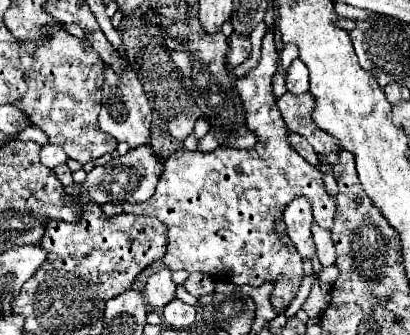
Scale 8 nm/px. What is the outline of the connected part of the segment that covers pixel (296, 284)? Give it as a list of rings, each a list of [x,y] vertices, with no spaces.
[[[266,32],[262,40],[262,58],[260,64],[236,80],[236,90],[242,100],[242,108],[246,114],[246,128],[256,134],[256,146],[250,150],[212,150],[212,152],[190,152],[186,148],[176,150],[166,158],[166,172],[160,178],[156,194],[144,204],[128,204],[124,202],[124,212],[156,216],[168,226],[168,252],[166,266],[172,270],[188,270],[202,272],[212,276],[216,282],[232,282],[232,284],[248,284],[262,286],[266,282],[274,284],[272,290],[272,308],[282,314],[288,308],[288,302],[296,296],[303,281],[303,261],[291,241],[282,242],[274,230],[276,220],[282,216],[288,202],[296,196],[308,198],[312,206],[312,216],[318,226],[324,230],[332,230],[336,200],[326,192],[322,172],[318,166],[308,164],[288,142],[288,128],[280,116],[276,106],[276,98],[272,94],[272,76],[278,68],[278,54],[274,46],[274,32]]]

